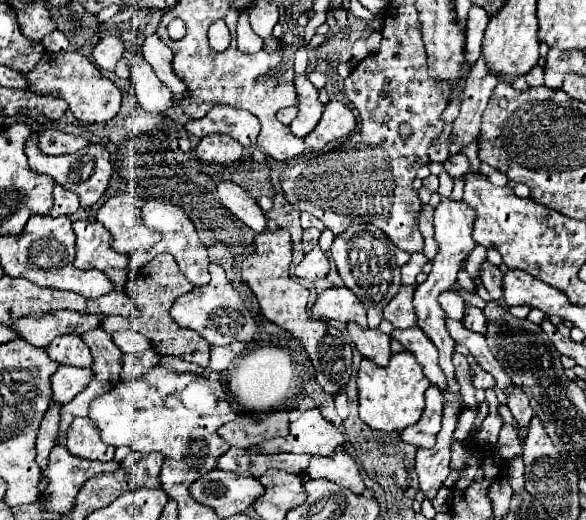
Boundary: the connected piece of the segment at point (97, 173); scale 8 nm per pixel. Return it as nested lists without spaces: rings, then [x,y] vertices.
[[[36,133],[28,139],[26,143],[26,155],[28,155],[28,165],[32,171],[40,173],[40,175],[48,175],[52,177],[58,185],[62,185],[64,189],[76,193],[80,197],[80,205],[82,209],[88,209],[92,207],[94,203],[100,201],[100,197],[104,195],[104,191],[108,189],[110,185],[110,177],[112,177],[112,165],[110,165],[110,153],[102,147],[102,145],[90,145],[82,151],[76,151],[76,153],[70,153],[70,155],[58,155],[58,157],[52,157],[52,155],[46,155],[40,151],[38,147],[38,139],[36,139]]]

